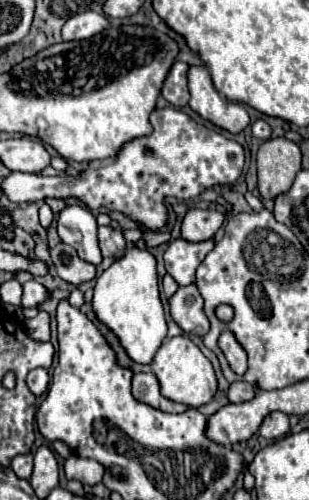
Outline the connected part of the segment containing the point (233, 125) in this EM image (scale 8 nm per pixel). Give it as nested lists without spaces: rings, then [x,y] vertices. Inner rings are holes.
[[[190,66],[188,70],[190,88],[190,108],[198,112],[204,120],[238,134],[248,126],[248,112],[242,104],[224,100],[212,86],[210,72],[206,66]]]

